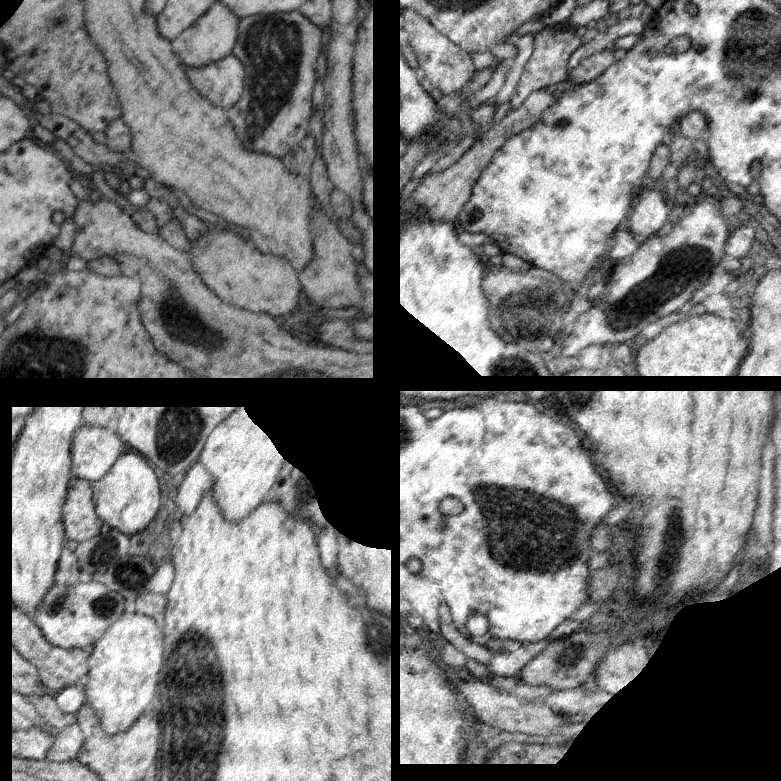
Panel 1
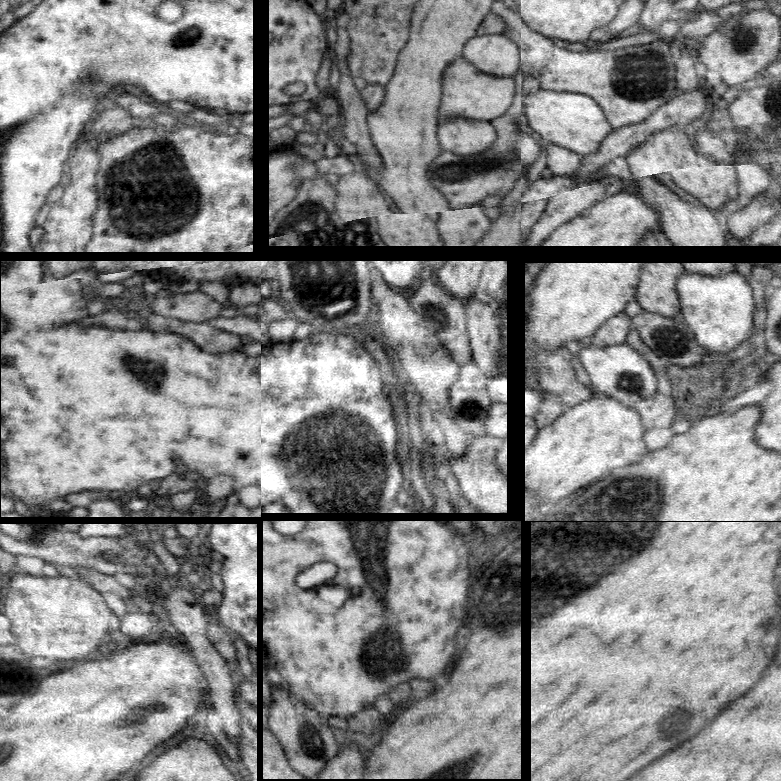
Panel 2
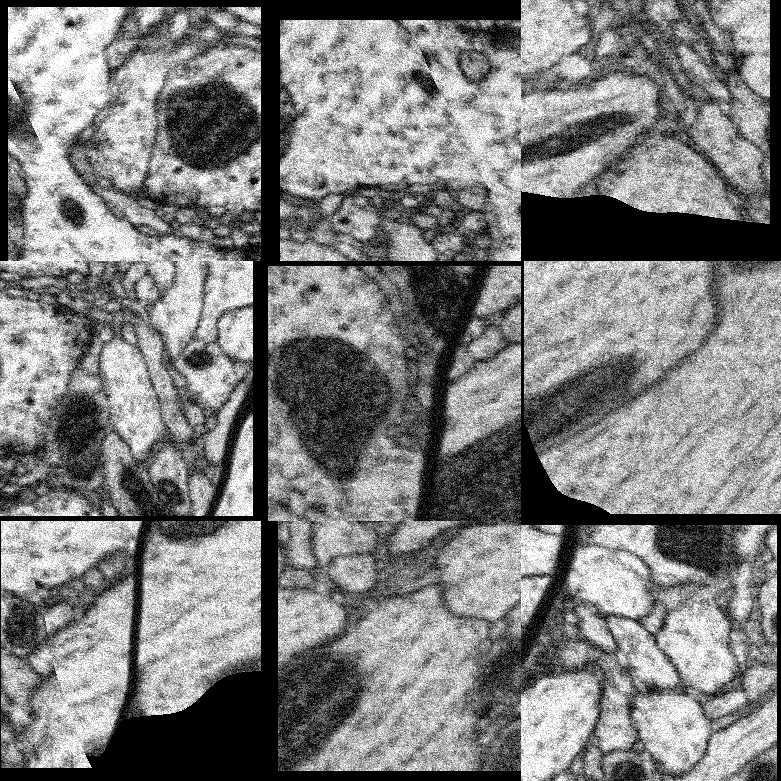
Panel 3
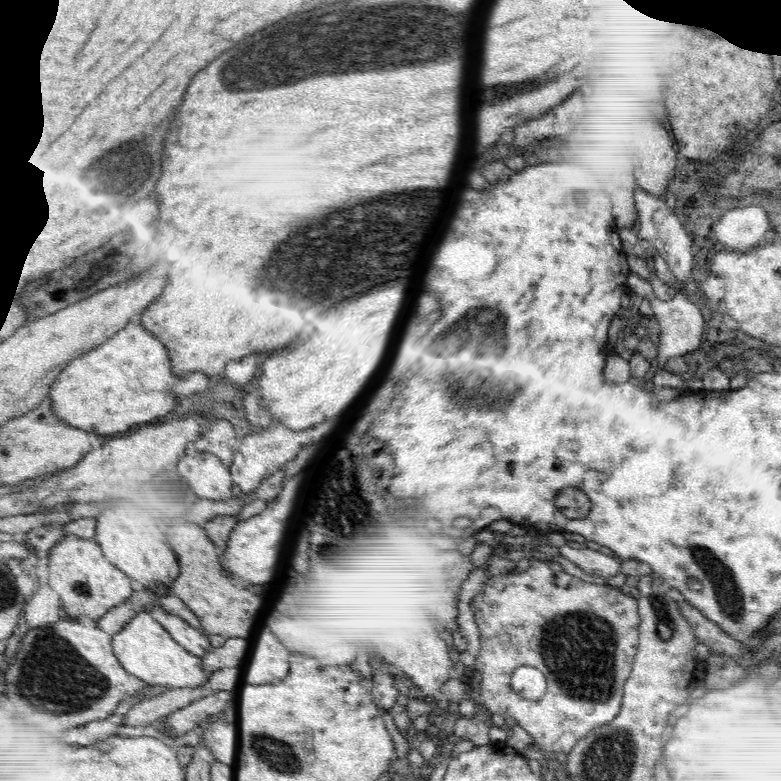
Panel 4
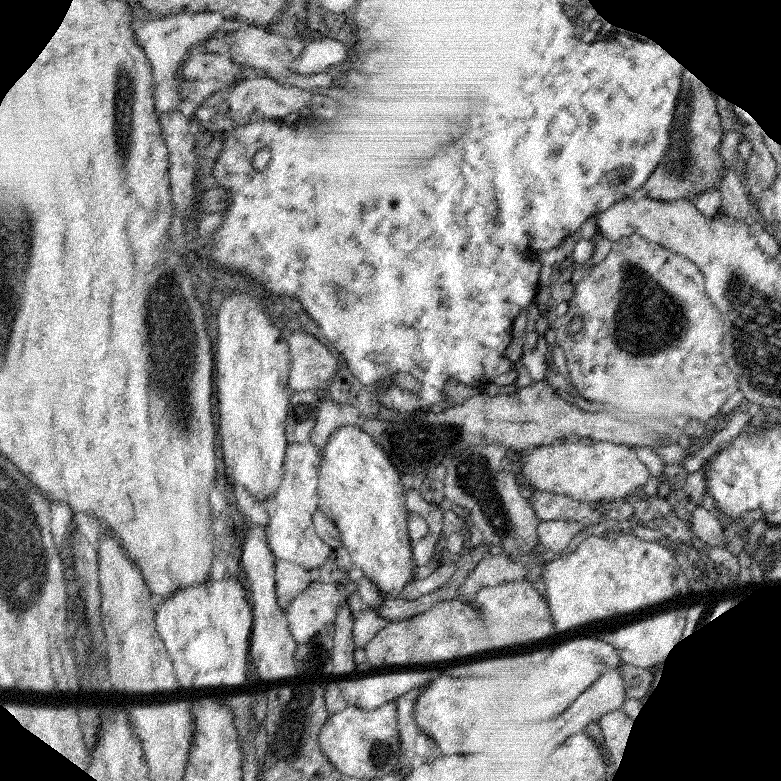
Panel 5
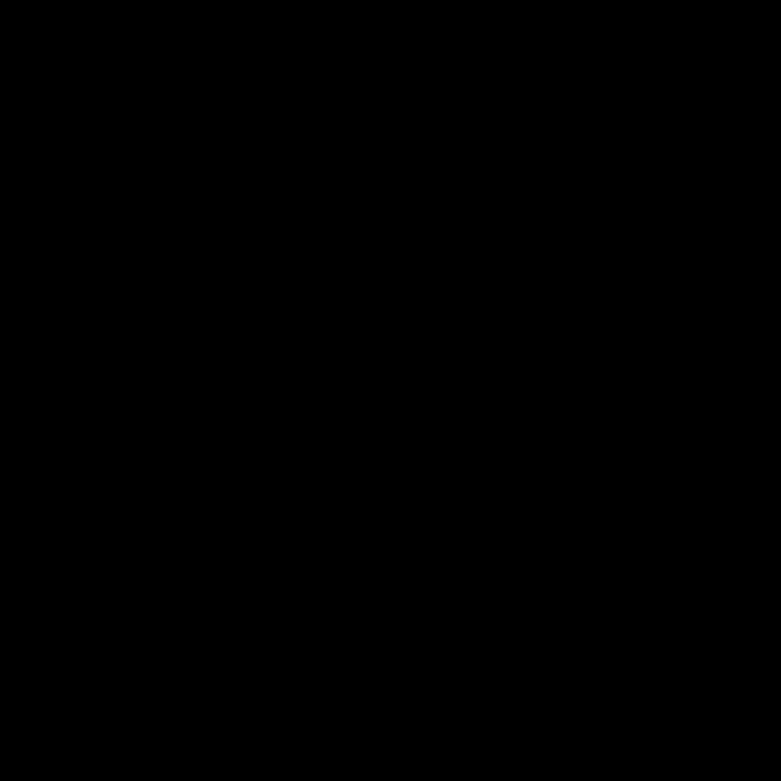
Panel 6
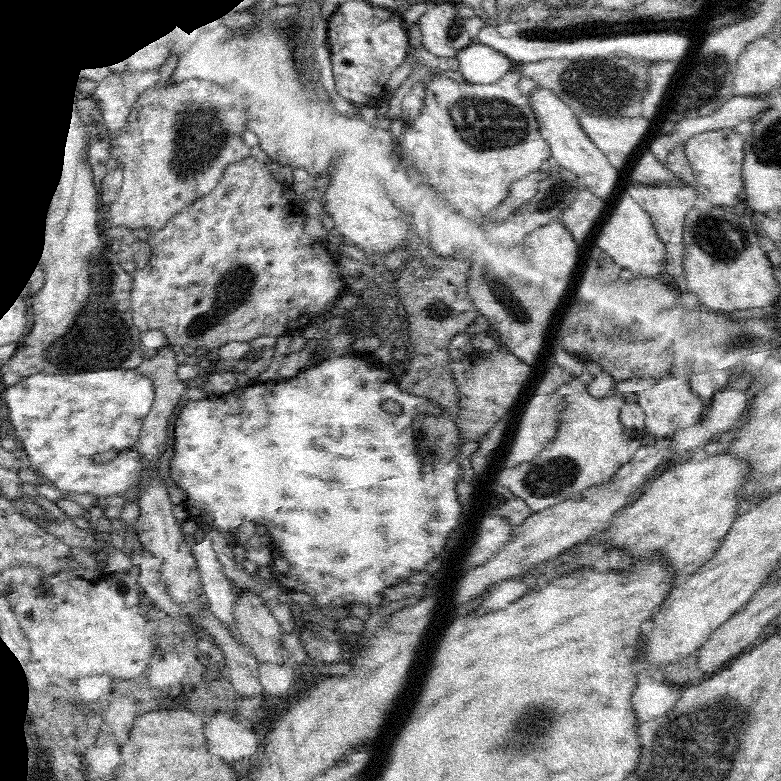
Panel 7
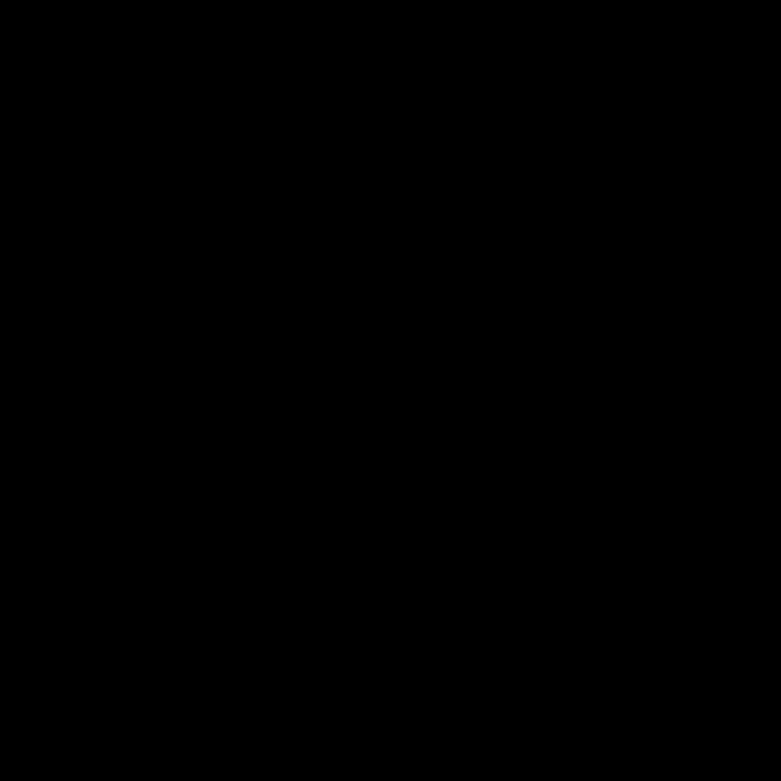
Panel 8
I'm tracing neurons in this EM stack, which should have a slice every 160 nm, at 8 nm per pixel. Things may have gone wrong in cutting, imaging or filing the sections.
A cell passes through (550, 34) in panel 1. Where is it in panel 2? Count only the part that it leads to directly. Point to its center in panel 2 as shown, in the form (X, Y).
(194, 307)

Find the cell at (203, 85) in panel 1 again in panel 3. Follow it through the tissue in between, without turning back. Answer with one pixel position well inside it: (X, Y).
(528, 603)

